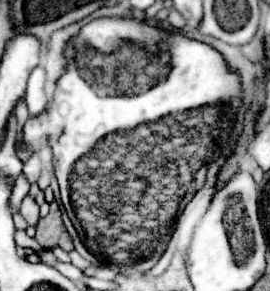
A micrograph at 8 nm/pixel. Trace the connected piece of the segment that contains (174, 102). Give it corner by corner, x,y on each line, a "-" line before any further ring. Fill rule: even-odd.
95,19
87,23
87,27
83,27
81,33
67,45
65,59
67,59
67,73
57,81
53,107
25,123
23,139
29,145
29,149
17,151
17,155
21,161
25,161
31,151
39,149
41,141
51,145
61,202
79,237
84,239
84,231
71,205
69,187
69,177
77,157
81,157
81,153
89,153
89,149
93,149
93,145
97,145
97,141
101,141
105,133
113,133
113,129
135,129
137,125
141,125
141,121
157,121
157,117
197,109
199,105
217,105
219,101
227,101
231,97
239,101
241,79
235,71
227,69
223,55
215,51
211,45
187,39
185,35
175,31
165,33
137,19

